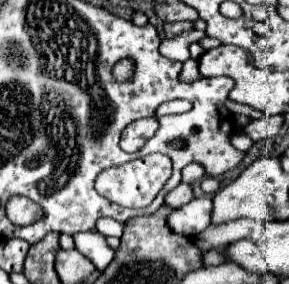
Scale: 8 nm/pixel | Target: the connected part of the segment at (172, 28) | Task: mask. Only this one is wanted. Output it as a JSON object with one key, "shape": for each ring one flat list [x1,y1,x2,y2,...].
{"shape":[[180,21,180,22,173,22,173,23,166,22,164,24,163,29,164,29,166,38,172,38,184,31,192,30,193,23,188,21]]}

